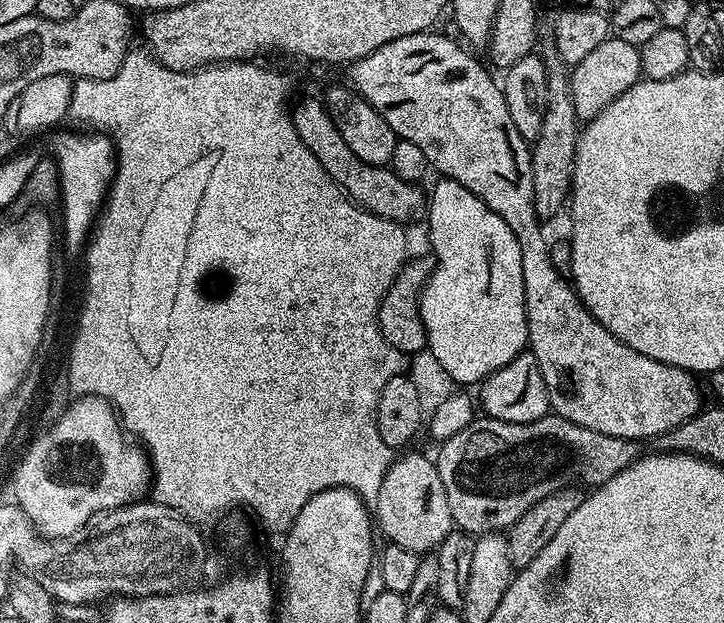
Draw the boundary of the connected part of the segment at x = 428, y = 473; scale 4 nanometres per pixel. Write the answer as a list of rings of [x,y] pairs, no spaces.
[[[418,453],[400,456],[391,461],[386,470],[386,478],[382,478],[382,486],[378,490],[378,498],[374,501],[374,520],[384,531],[384,540],[389,544],[397,544],[406,550],[414,550],[421,554],[431,553],[454,530],[450,502],[446,498],[446,486],[442,486],[442,478],[438,474],[435,463]]]

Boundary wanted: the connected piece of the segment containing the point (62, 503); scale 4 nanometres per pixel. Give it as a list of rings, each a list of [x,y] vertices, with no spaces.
[[[84,394],[73,399],[54,426],[41,433],[26,448],[12,476],[12,492],[16,495],[13,496],[14,503],[45,538],[75,537],[97,514],[137,503],[150,484],[148,453],[139,443],[129,439],[115,408],[100,396]]]

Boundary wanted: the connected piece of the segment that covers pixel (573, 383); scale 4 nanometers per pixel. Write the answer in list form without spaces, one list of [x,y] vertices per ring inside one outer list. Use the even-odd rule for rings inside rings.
[[[436,30],[415,32],[406,38],[394,38],[394,42],[386,42],[386,46],[378,46],[378,50],[366,54],[351,65],[351,87],[359,92],[363,100],[370,102],[370,106],[374,106],[376,113],[383,116],[384,121],[390,126],[390,130],[394,130],[399,139],[414,142],[418,146],[418,150],[422,150],[422,154],[426,154],[429,165],[435,171],[436,168],[440,171],[439,175],[441,177],[454,179],[462,186],[469,188],[478,199],[486,202],[486,206],[490,206],[490,210],[494,210],[494,214],[498,214],[498,218],[502,218],[502,222],[506,222],[506,226],[510,226],[510,230],[514,230],[514,234],[518,238],[518,246],[522,250],[522,282],[524,283],[526,322],[528,323],[528,348],[538,362],[538,370],[542,370],[542,378],[546,382],[551,411],[578,426],[586,426],[586,430],[594,430],[598,434],[610,434],[614,438],[645,442],[644,440],[652,440],[655,436],[667,437],[669,432],[672,432],[678,426],[682,426],[682,422],[694,418],[701,412],[702,403],[700,404],[700,388],[696,385],[697,377],[684,368],[675,368],[669,364],[658,362],[654,358],[646,358],[646,354],[642,354],[638,350],[630,350],[630,346],[626,346],[618,338],[614,338],[614,334],[610,334],[610,330],[606,330],[606,326],[602,326],[602,322],[598,322],[594,318],[594,314],[590,314],[590,310],[586,310],[579,294],[572,287],[569,277],[565,273],[563,276],[556,269],[556,264],[552,261],[552,252],[548,249],[547,242],[544,241],[543,230],[540,229],[542,221],[534,210],[534,174],[532,173],[532,154],[529,141],[524,140],[522,134],[518,134],[518,126],[514,126],[514,121],[510,118],[510,110],[506,110],[504,89],[498,83],[497,77],[495,80],[467,52],[469,49],[463,43],[460,44],[455,44],[448,36],[439,36]]]

